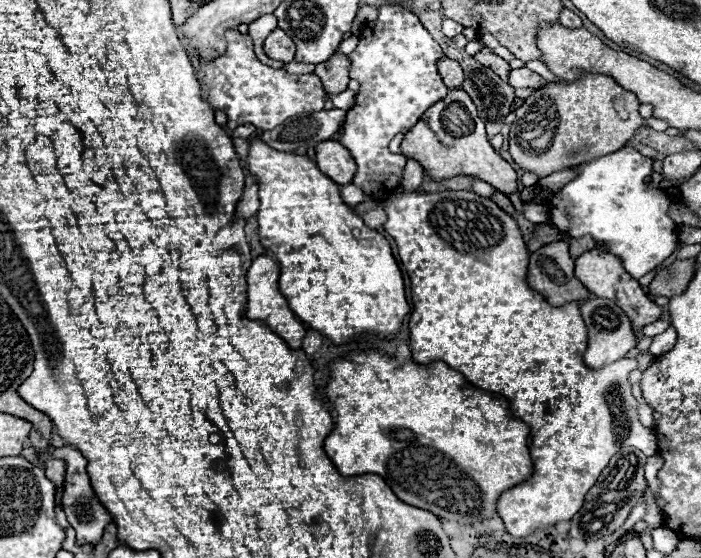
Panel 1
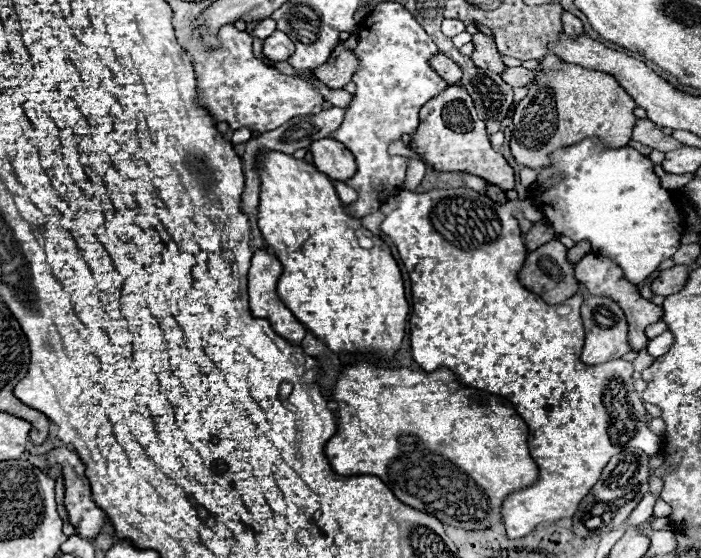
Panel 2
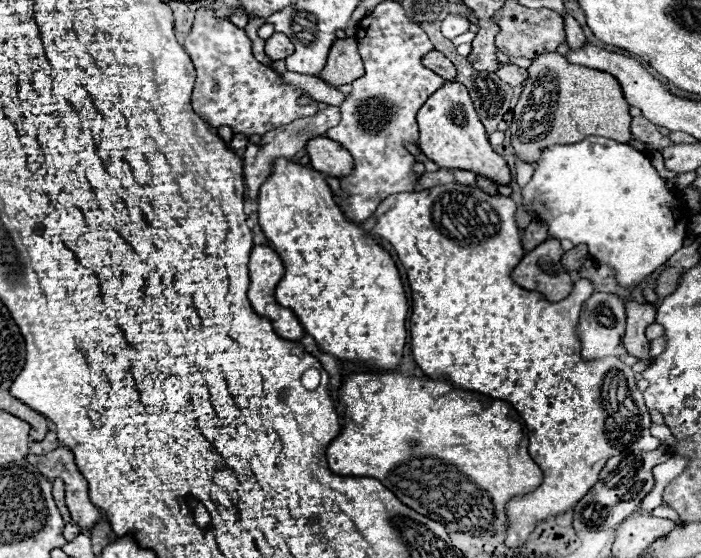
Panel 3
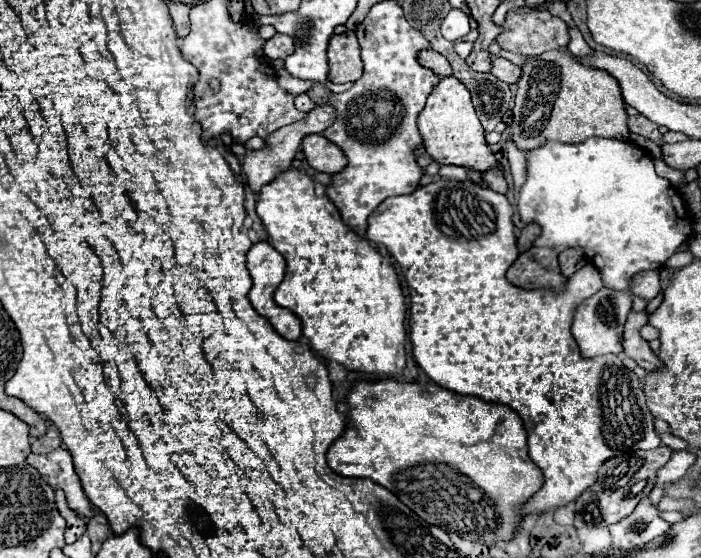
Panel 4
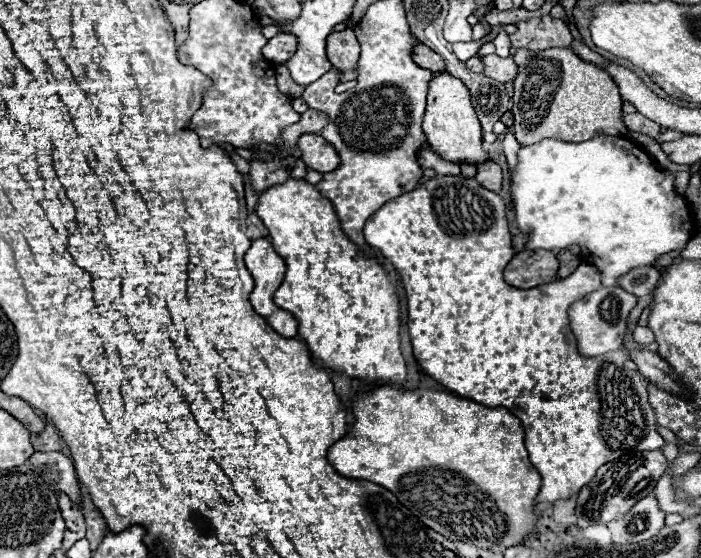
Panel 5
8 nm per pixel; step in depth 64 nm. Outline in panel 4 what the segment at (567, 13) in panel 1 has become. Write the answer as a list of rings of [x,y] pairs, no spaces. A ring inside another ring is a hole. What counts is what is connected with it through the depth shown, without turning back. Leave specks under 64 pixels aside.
[[[570,28],[570,42],[568,42],[568,50],[574,56],[588,56],[592,54],[592,48],[586,44],[586,40],[582,38],[578,28]]]

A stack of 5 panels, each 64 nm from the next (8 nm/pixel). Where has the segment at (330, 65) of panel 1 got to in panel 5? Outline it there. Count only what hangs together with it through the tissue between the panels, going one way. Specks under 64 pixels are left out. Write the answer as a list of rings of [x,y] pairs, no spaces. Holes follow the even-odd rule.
[[[346,28],[342,32],[334,32],[328,36],[328,60],[332,68],[340,70],[340,82],[350,82],[356,78],[356,64],[360,58],[360,46],[354,36],[354,30]]]

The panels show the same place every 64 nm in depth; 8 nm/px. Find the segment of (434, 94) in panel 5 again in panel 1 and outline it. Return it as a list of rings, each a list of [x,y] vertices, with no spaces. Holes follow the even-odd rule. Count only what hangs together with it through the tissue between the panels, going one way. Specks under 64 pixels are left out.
[[[450,90],[444,100],[430,106],[420,122],[404,134],[400,148],[408,160],[416,160],[424,168],[424,174],[436,182],[454,176],[474,176],[492,184],[506,196],[516,192],[514,168],[490,146],[484,122],[478,118],[476,106],[464,90]]]

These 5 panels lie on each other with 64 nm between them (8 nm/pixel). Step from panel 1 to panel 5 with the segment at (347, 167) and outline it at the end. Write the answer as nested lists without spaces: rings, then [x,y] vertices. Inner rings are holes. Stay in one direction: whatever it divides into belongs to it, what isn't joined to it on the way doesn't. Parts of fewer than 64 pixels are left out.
[[[304,134],[298,140],[298,148],[302,152],[302,160],[308,168],[316,172],[332,172],[336,166],[340,166],[340,156],[336,154],[334,146],[330,142],[324,142],[318,134]]]

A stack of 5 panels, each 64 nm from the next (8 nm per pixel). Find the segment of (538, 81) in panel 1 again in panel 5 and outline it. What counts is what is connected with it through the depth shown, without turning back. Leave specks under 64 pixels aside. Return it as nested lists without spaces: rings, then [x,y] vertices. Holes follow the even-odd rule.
[[[490,54],[490,56],[484,56],[482,62],[486,64],[484,74],[488,78],[498,80],[498,82],[512,82],[518,74],[518,66],[514,64],[512,56],[510,58],[500,58],[496,54]]]

